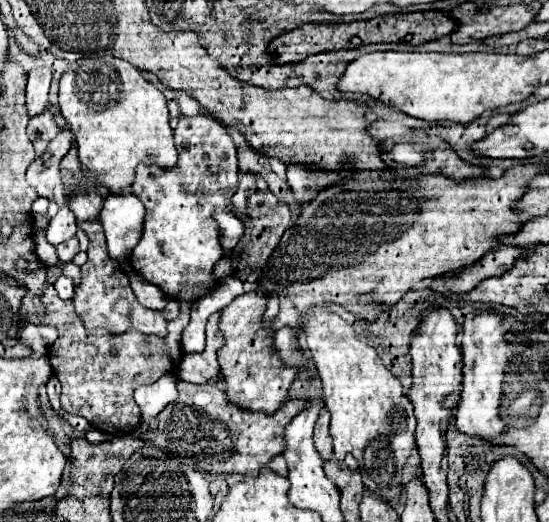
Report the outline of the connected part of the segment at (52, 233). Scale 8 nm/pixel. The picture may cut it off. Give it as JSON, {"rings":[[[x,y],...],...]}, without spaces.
{"rings":[[[68,198],[64,202],[64,206],[58,210],[58,214],[50,220],[48,230],[46,230],[46,240],[54,246],[58,246],[60,242],[72,238],[76,234],[76,216],[68,206]]]}

